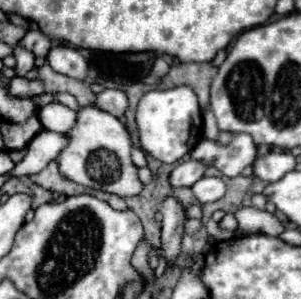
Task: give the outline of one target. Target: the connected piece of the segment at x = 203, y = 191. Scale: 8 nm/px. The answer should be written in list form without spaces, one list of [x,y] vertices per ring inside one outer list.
[[[203,177],[191,185],[191,191],[199,203],[211,203],[225,195],[225,183],[219,177]]]

